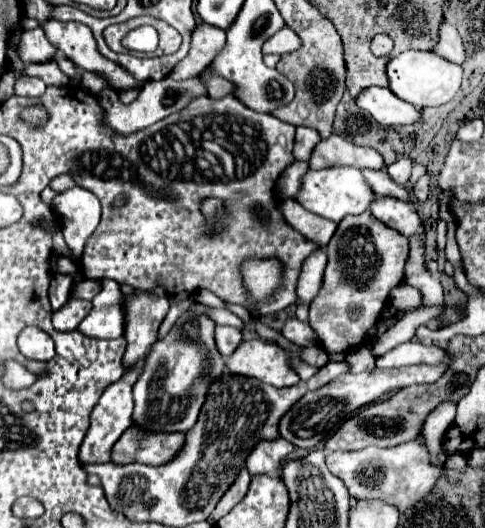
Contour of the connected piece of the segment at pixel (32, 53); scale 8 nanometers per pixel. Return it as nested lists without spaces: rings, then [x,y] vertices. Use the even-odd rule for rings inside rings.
[[[40,27],[32,31],[22,33],[22,43],[20,43],[20,59],[28,63],[48,63],[56,59],[56,47],[46,39],[44,31]]]

